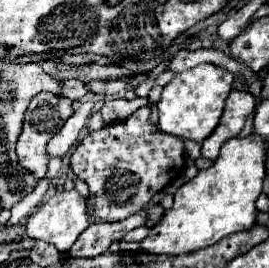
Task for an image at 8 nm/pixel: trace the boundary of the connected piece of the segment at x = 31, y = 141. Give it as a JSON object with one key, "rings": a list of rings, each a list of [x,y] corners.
{"rings":[[[38,93],[30,105],[28,105],[28,111],[26,111],[26,117],[24,117],[24,129],[22,129],[22,135],[16,143],[16,155],[18,155],[18,163],[30,171],[38,181],[46,177],[46,171],[48,171],[48,151],[46,151],[46,145],[48,141],[52,139],[54,133],[58,133],[58,129],[66,123],[66,119],[74,113],[72,109],[72,101],[70,99],[64,99],[60,95],[52,95],[52,93]]]}

